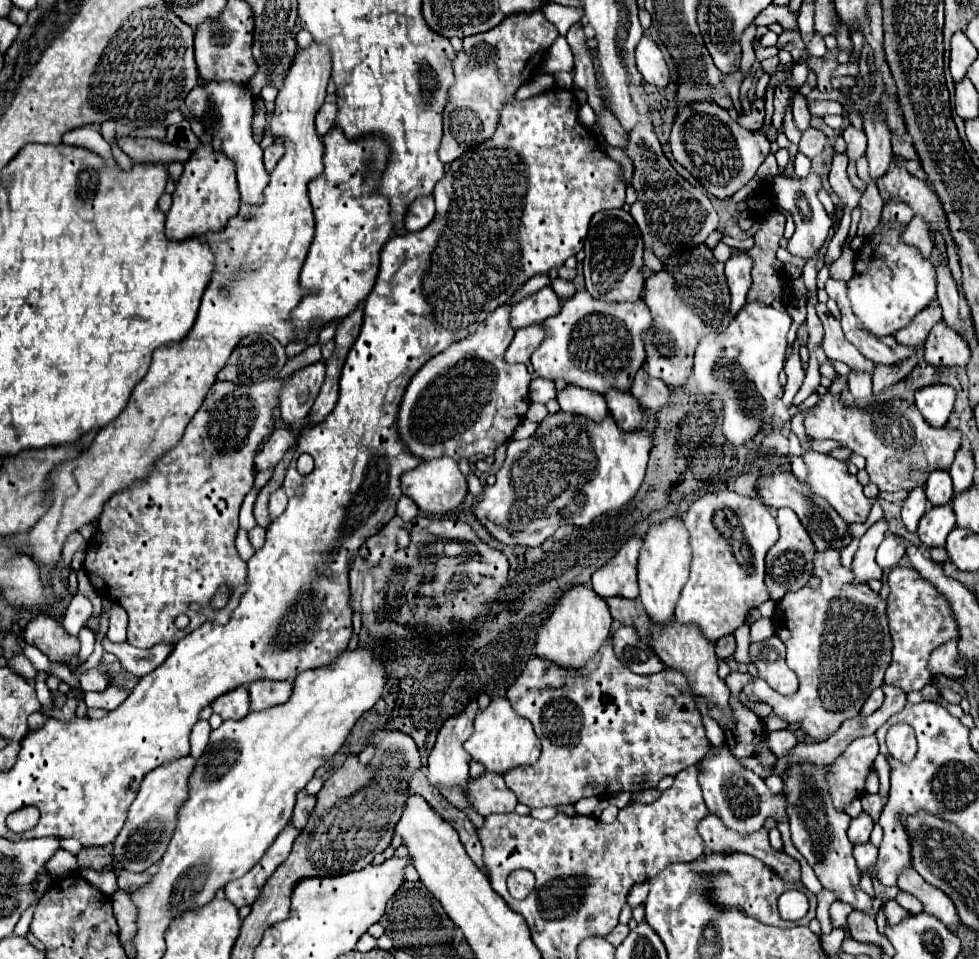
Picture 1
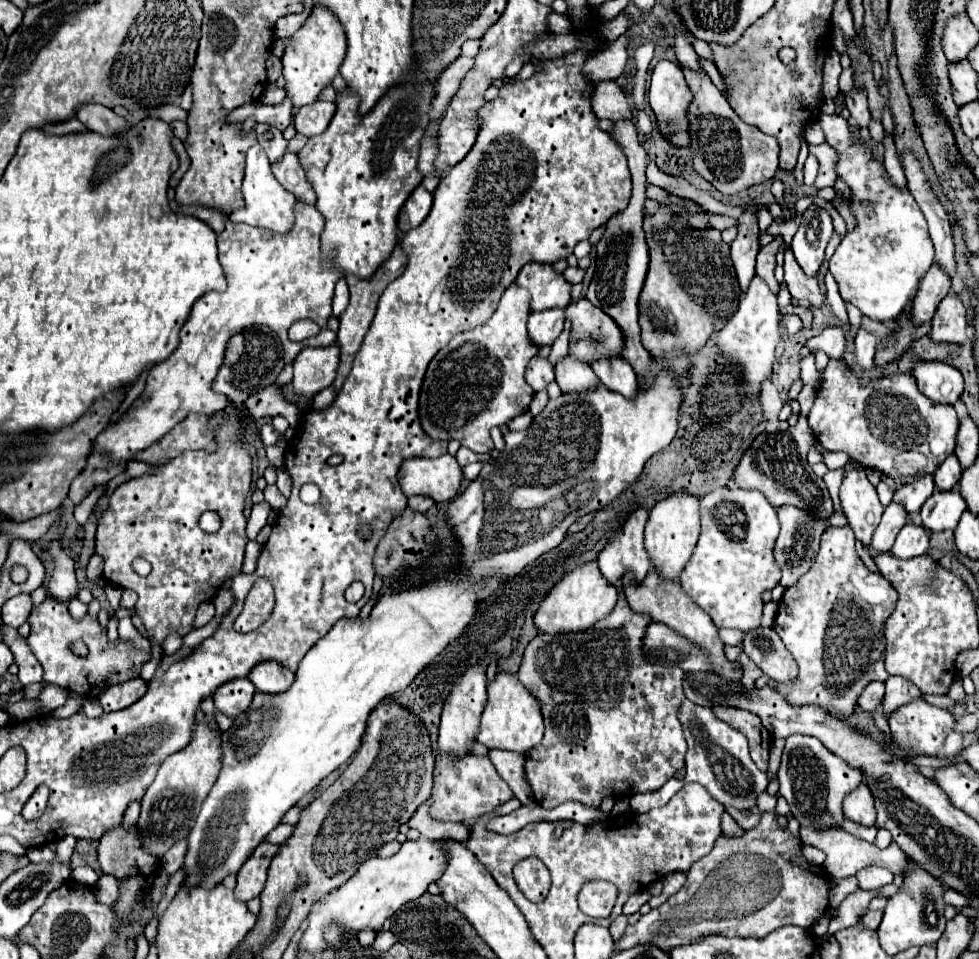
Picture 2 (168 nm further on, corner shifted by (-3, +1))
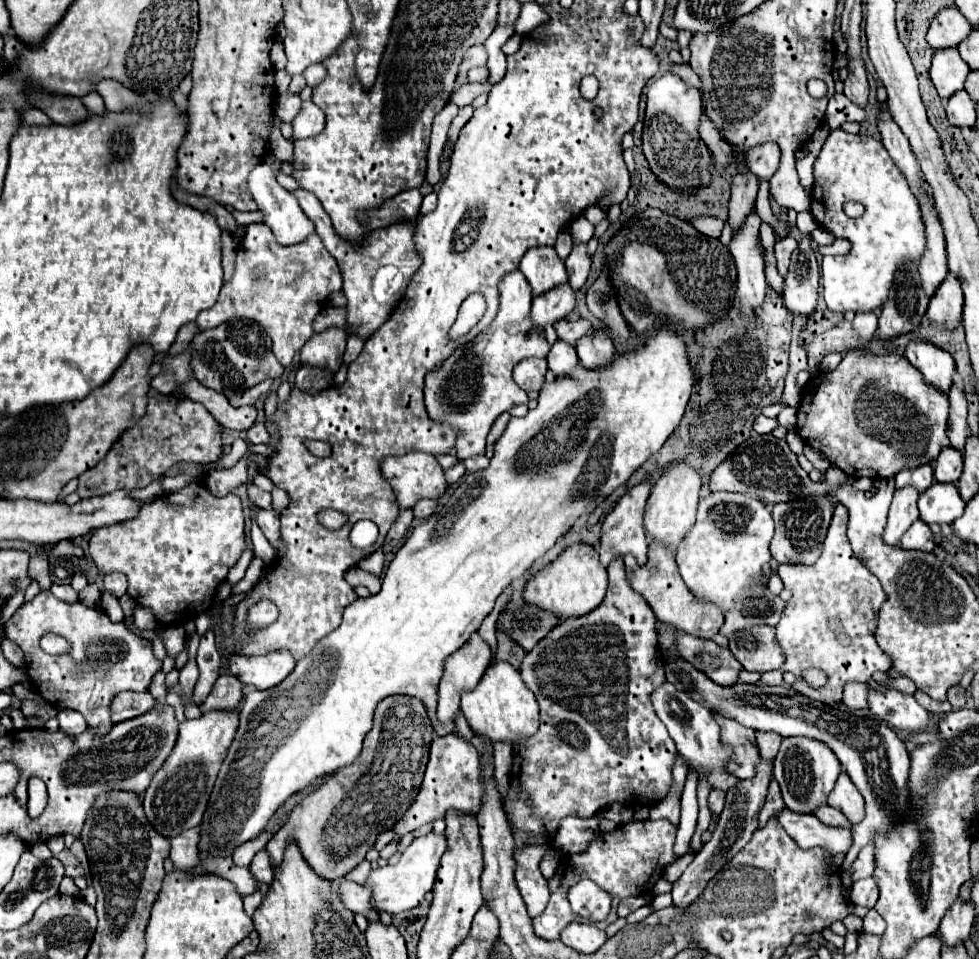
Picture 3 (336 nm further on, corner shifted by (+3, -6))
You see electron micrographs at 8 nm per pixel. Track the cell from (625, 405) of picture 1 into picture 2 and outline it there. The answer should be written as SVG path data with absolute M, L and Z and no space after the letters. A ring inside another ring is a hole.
M616 356L612 360L596 360L596 364L592 364L592 370L600 378L600 382L612 392L622 394L628 400L632 400L638 394L640 386L636 374L622 356Z

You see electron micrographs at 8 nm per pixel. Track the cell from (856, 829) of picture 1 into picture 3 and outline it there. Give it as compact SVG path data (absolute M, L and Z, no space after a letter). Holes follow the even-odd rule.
M844 771L834 785L834 791L830 793L828 805L842 811L850 823L860 823L864 819L864 799Z

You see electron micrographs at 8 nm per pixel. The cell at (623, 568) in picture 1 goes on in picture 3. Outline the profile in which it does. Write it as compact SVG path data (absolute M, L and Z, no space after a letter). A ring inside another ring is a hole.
M642 481L634 487L630 487L622 499L616 503L616 507L608 513L604 527L602 527L602 549L600 549L600 561L602 565L608 565L614 557L624 557L632 553L638 559L638 565L646 563L646 553L648 553L648 541L646 541L646 531L644 531L644 505L650 495L650 481Z

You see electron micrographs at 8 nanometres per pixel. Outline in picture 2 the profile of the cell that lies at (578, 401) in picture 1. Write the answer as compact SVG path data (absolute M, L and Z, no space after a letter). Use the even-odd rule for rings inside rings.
M566 356L564 360L560 360L554 370L556 370L556 382L564 394L584 392L584 390L596 388L600 384L600 380L592 372L592 368L588 368L588 364L580 362L572 356Z

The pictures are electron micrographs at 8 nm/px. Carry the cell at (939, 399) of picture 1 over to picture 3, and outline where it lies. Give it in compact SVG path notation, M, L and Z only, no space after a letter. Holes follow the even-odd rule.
M916 339L908 343L906 359L924 375L926 383L938 387L942 393L948 393L956 369L954 359L948 351L942 351L924 339Z

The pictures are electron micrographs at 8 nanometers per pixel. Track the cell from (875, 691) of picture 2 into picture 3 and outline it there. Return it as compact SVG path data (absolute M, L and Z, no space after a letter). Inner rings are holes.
M846 683L844 687L844 695L842 695L842 703L852 709L852 711L858 711L858 709L868 709L868 703L866 703L866 697L868 697L868 685L866 683Z

